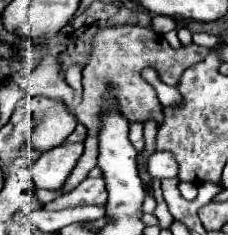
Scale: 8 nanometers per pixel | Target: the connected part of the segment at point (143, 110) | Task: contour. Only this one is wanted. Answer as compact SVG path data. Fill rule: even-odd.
M124 25L124 27L108 27L96 33L94 37L94 51L88 59L88 65L82 69L82 85L84 85L84 93L82 93L82 103L76 109L76 119L78 123L82 123L88 129L86 141L84 141L84 153L78 159L76 167L72 169L70 177L66 179L66 183L62 185L62 189L56 191L48 191L48 189L36 189L38 199L42 203L52 201L54 197L60 197L62 193L68 193L70 189L74 189L78 183L82 183L88 173L96 167L96 159L98 159L98 131L100 131L100 113L110 99L116 99L116 109L118 113L122 113L122 117L128 123L146 123L148 119L154 119L156 125L162 125L164 121L164 111L160 101L156 101L156 91L154 87L144 81L140 77L144 67L152 67L156 69L158 77L162 83L176 87L180 83L182 73L204 61L208 49L200 47L200 45L188 45L188 47L180 47L180 49L172 49L168 45L168 41L154 33L150 27L136 27L136 25Z

